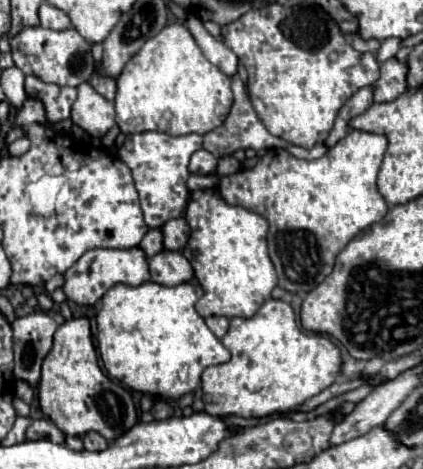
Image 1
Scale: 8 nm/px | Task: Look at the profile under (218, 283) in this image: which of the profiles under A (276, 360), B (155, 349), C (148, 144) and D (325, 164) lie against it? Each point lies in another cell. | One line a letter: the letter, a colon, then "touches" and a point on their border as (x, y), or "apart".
A: touches (253, 314)
B: touches (198, 300)
C: touches (186, 203)
D: touches (267, 230)

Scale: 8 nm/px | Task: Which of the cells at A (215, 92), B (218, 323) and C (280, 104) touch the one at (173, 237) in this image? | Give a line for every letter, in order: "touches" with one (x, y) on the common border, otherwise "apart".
A: apart
B: apart
C: apart

